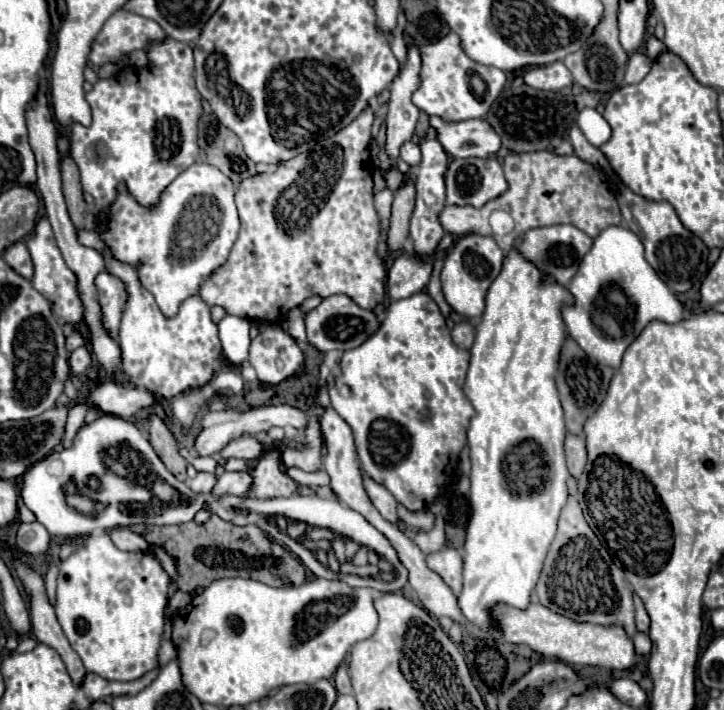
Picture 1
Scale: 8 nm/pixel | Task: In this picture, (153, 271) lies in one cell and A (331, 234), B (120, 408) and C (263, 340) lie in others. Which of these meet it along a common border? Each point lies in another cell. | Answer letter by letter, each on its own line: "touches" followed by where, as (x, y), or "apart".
A: touches (232, 246)
B: apart
C: apart

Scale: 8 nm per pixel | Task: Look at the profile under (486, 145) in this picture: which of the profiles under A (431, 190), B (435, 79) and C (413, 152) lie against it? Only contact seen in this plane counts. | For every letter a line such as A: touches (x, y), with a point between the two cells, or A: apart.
A: touches (440, 142)
B: touches (455, 121)
C: apart

